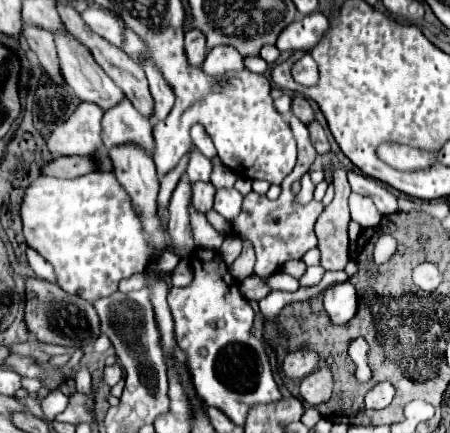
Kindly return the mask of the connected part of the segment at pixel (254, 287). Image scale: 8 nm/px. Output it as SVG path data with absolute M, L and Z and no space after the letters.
M244 278L240 282L240 290L246 300L254 300L254 302L260 302L270 292L270 288L262 284L258 278Z

